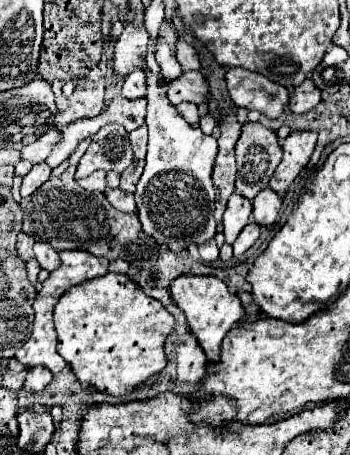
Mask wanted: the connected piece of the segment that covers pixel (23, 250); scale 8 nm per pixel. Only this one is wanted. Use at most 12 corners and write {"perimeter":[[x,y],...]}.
{"perimeter":[[20,232],[16,249],[25,262],[34,257],[28,244],[34,244],[32,236]]}

